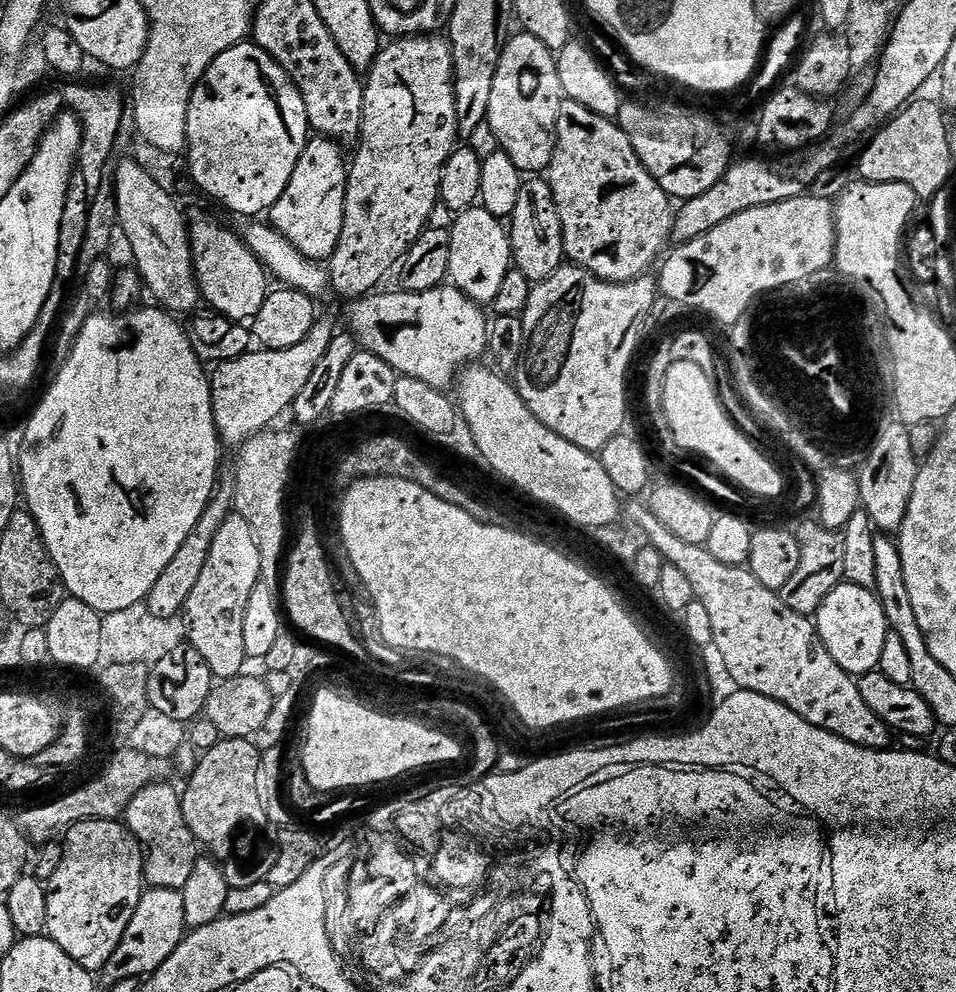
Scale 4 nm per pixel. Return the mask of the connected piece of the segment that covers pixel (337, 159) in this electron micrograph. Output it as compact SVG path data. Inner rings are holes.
M313 135L306 150L302 150L302 158L298 158L298 166L294 166L294 174L290 174L286 190L282 190L282 198L278 198L270 209L272 227L277 228L302 255L311 260L327 262L342 234L348 185L348 168L343 151L345 149L337 141Z

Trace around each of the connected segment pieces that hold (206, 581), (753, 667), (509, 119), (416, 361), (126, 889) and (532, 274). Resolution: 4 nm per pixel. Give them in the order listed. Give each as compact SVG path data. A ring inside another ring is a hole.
M235 514L228 516L218 534L214 534L210 558L206 558L206 566L182 613L182 620L188 623L187 643L202 654L217 681L241 675L245 671L244 664L249 663L242 622L246 622L246 602L250 602L254 586L260 583L261 570L258 542L254 542L250 522Z
M629 499L623 505L622 512L628 522L643 527L650 545L658 550L662 560L678 566L678 570L682 570L684 577L690 581L690 586L694 586L696 600L702 602L710 614L712 643L718 645L723 661L726 662L726 667L740 690L774 698L782 702L782 706L794 710L794 714L806 718L806 722L851 744L873 750L888 750L893 747L892 729L886 726L886 722L882 722L882 718L878 718L878 714L874 714L874 710L870 710L870 706L866 706L856 680L849 676L846 670L842 670L842 666L838 666L834 658L830 658L826 646L816 632L815 623L809 617L794 614L794 610L790 610L790 606L782 602L780 593L762 586L762 582L758 582L758 578L754 578L754 574L749 572L747 567L723 564L714 558L714 554L708 552L705 545L682 542L682 538L666 530L666 526L662 526L662 522L654 518L643 499Z
M521 31L520 36L513 35L504 45L504 52L498 62L498 70L494 74L494 86L490 86L490 106L486 128L492 131L492 136L497 140L499 151L505 152L518 166L522 174L543 173L554 158L556 149L556 127L558 126L558 110L566 99L562 90L562 78L558 78L558 66L553 49L547 48L538 38L534 38L526 31Z
M441 286L425 292L384 291L362 296L355 301L351 305L352 313L348 316L347 327L363 351L378 354L378 358L382 358L382 362L389 364L400 376L422 378L426 386L448 390L451 389L451 384L453 387L457 383L461 369L479 361L476 359L487 353L489 317L484 317L485 309L475 304L466 294L462 294L462 290Z
M87 820L73 824L62 841L62 864L46 884L46 935L55 944L62 946L62 950L66 950L66 954L70 954L78 966L96 974L104 969L106 962L110 962L110 954L118 950L122 934L126 934L126 926L130 926L130 918L134 918L134 910L144 897L144 850L120 820Z
M528 178L521 183L518 206L514 206L510 217L510 235L514 267L522 270L528 280L539 282L550 278L550 274L554 274L554 270L565 263L564 231L547 179Z

